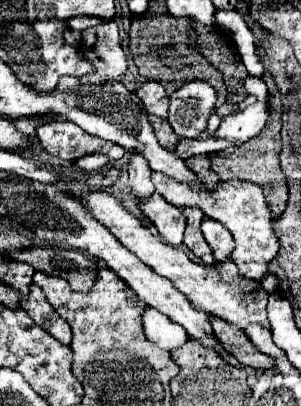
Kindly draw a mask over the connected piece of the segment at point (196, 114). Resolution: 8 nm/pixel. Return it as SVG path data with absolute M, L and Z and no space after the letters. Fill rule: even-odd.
M190 81L170 95L168 123L178 137L194 139L206 129L208 117L216 111L214 103L216 91L208 83Z

